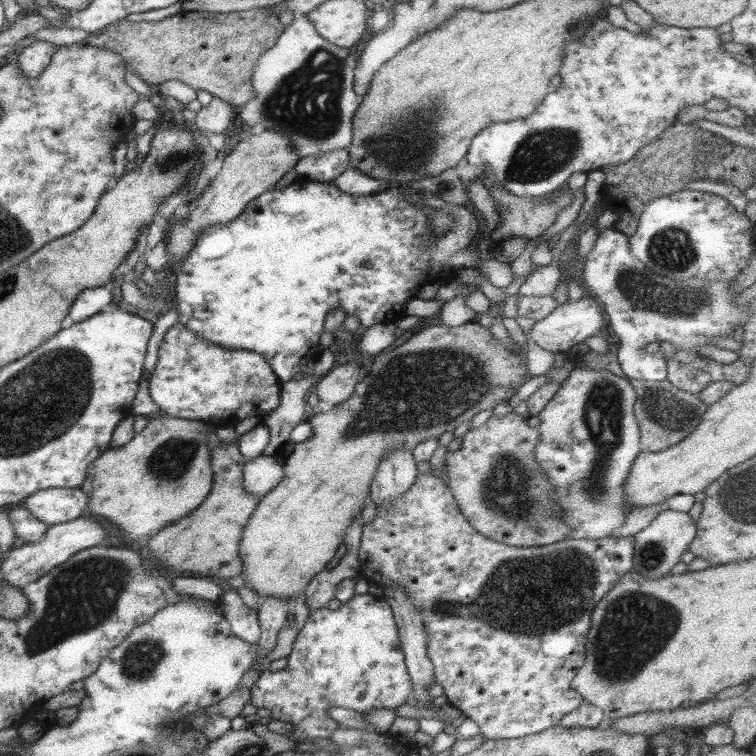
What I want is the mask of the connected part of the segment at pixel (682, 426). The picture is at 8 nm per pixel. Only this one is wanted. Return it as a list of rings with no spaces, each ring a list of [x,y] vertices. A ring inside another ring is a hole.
[[[666,380],[629,381],[637,398],[635,399],[634,417],[638,424],[640,446],[642,450],[659,452],[683,440],[699,424],[708,406],[697,395],[679,390]]]

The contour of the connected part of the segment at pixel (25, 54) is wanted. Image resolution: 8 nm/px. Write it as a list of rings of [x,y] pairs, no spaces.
[[[35,41],[23,48],[16,59],[17,69],[27,79],[35,79],[43,72],[57,48],[49,42]]]

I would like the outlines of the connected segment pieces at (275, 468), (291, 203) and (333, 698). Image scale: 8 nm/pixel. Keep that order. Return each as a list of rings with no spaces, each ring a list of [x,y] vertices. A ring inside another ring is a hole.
[[[278,453],[269,456],[261,454],[244,463],[242,478],[245,492],[249,492],[251,496],[259,496],[260,499],[283,480],[283,468],[278,462]]]
[[[302,180],[292,183],[286,187],[271,188],[263,195],[259,195],[251,203],[247,203],[239,216],[229,220],[227,224],[211,224],[199,230],[199,234],[193,240],[191,250],[187,252],[187,258],[179,264],[179,272],[175,276],[175,302],[177,306],[177,321],[183,324],[187,330],[191,330],[199,339],[218,345],[223,349],[247,350],[263,356],[267,364],[271,367],[273,373],[280,383],[287,382],[297,374],[299,366],[305,362],[315,361],[322,348],[319,344],[319,335],[321,334],[325,317],[333,309],[343,309],[345,317],[354,315],[359,319],[359,328],[363,330],[367,327],[379,323],[392,323],[397,317],[405,316],[406,304],[417,296],[417,289],[424,283],[437,283],[439,286],[448,284],[455,276],[455,268],[449,264],[449,257],[459,249],[469,249],[475,247],[473,239],[478,236],[482,229],[482,220],[479,214],[469,213],[464,207],[454,206],[439,201],[431,192],[418,191],[418,196],[424,201],[422,204],[426,208],[432,208],[438,213],[449,215],[451,217],[451,226],[443,234],[433,234],[433,228],[429,226],[427,216],[421,213],[416,207],[407,203],[397,188],[387,190],[387,192],[377,192],[371,196],[350,196],[341,192],[333,182],[317,182]]]
[[[369,593],[355,594],[337,610],[321,608],[310,612],[298,631],[287,664],[276,673],[263,670],[256,684],[249,689],[249,702],[256,708],[271,712],[272,720],[291,724],[291,736],[299,742],[311,742],[313,738],[328,738],[333,734],[333,721],[325,710],[336,706],[355,712],[367,712],[373,708],[394,709],[410,701],[411,686],[406,672],[403,652],[390,607],[384,600],[377,600]]]

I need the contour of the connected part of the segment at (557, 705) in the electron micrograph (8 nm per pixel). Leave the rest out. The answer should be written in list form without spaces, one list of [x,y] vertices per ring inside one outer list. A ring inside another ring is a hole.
[[[430,473],[417,475],[413,485],[407,491],[387,501],[383,507],[376,507],[373,519],[361,526],[360,531],[360,544],[356,554],[357,577],[366,581],[367,584],[375,584],[382,589],[385,586],[399,585],[405,590],[405,594],[409,596],[408,602],[418,611],[420,619],[423,620],[426,655],[433,665],[434,682],[442,687],[442,694],[445,695],[449,705],[477,723],[478,732],[483,734],[485,739],[521,738],[541,732],[559,724],[565,714],[581,705],[584,699],[570,688],[570,683],[585,660],[585,635],[590,626],[590,615],[599,600],[602,600],[603,595],[611,590],[615,582],[627,572],[632,571],[633,536],[607,536],[599,540],[564,539],[557,543],[528,548],[500,544],[488,540],[486,536],[481,536],[467,522],[453,500],[447,484],[445,485],[439,477],[430,475]]]

